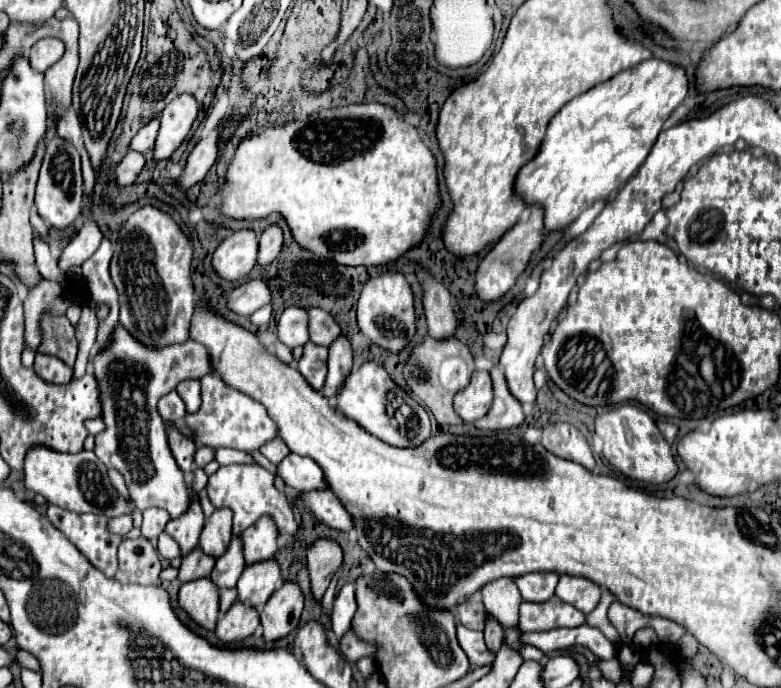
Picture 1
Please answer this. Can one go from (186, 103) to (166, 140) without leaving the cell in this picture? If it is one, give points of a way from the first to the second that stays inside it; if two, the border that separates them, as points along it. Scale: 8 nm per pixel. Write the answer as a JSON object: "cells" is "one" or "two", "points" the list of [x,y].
{"cells":"one","points":[[176,122]]}

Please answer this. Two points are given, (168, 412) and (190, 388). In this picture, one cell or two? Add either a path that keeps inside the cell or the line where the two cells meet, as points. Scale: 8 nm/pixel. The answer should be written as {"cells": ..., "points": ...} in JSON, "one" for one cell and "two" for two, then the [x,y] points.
{"cells":"two","points":[[176,389],[177,394],[185,403],[187,415]]}

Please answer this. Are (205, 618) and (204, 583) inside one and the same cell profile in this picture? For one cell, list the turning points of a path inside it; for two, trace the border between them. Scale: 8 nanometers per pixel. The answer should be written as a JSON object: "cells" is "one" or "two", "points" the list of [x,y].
{"cells":"one","points":[[197,609]]}

